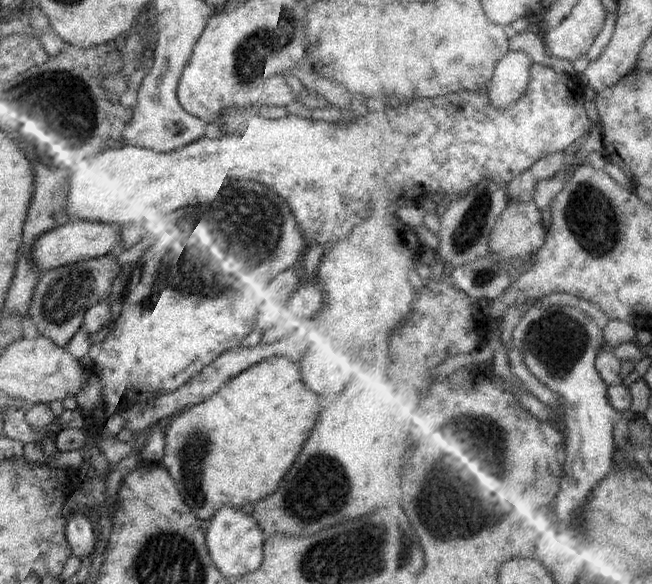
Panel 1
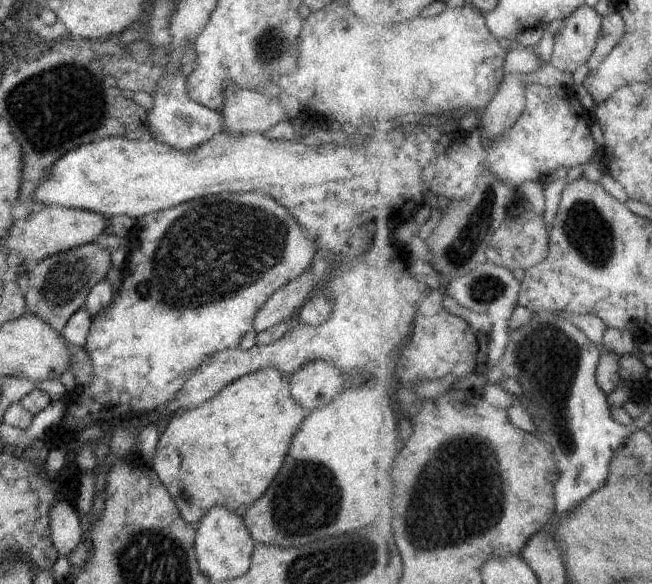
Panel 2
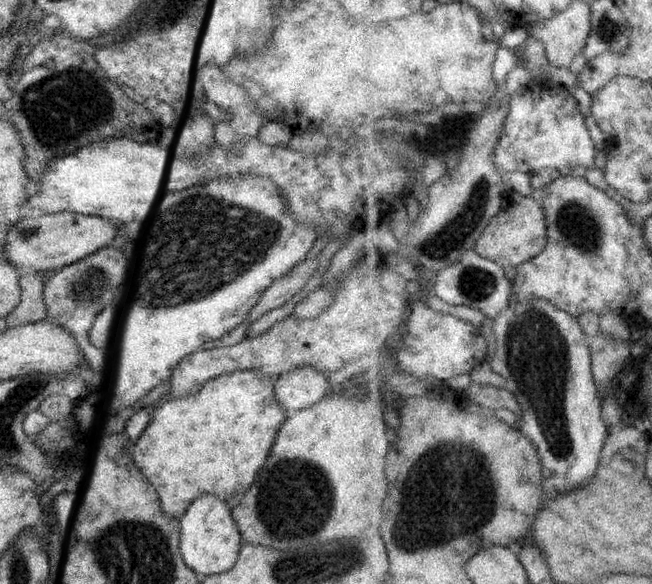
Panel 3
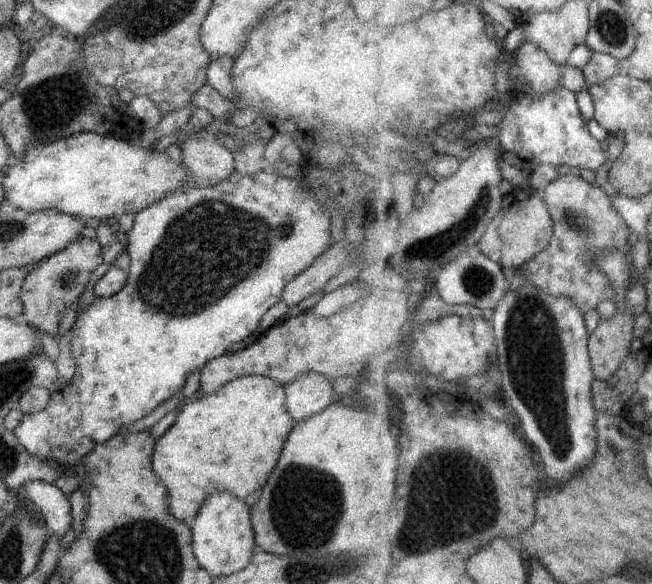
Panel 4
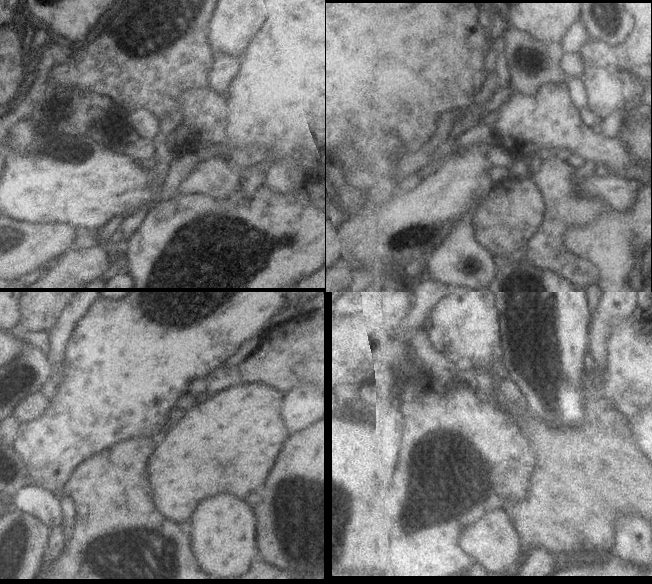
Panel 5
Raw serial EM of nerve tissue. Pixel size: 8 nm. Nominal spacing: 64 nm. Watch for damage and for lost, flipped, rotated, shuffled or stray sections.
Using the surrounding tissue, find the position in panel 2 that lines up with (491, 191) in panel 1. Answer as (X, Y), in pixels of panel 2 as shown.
(493, 207)

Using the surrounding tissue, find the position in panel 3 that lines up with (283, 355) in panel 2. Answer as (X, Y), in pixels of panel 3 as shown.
(270, 352)

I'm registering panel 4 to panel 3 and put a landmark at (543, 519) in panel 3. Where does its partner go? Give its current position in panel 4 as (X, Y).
(549, 521)

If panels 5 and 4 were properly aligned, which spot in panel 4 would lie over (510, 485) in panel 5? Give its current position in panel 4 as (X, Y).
(508, 507)

